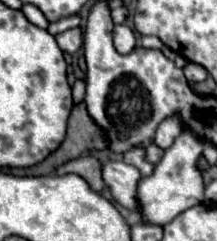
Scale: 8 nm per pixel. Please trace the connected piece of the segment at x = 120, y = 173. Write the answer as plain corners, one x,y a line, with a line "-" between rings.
110,161
104,163
104,181
108,189
112,191
114,199
124,205
126,209
140,213
140,203
136,197
136,189
142,175
134,165
128,165
124,161

